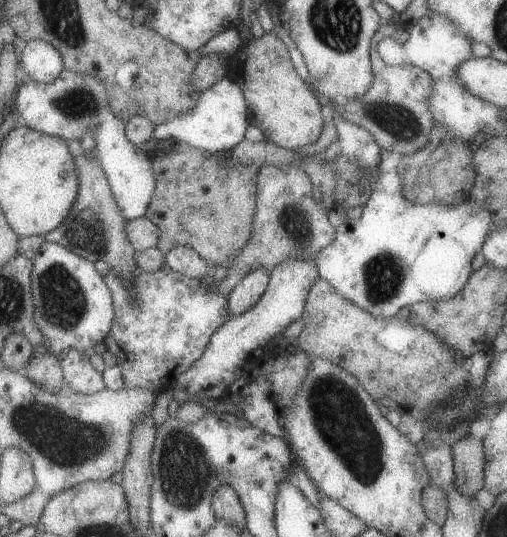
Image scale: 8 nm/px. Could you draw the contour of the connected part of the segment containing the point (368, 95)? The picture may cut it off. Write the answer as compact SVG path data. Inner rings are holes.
M395 16L387 24L379 26L379 30L373 33L370 40L369 56L373 74L373 82L369 90L355 100L333 101L331 106L334 111L345 120L353 122L358 127L365 128L379 148L390 152L399 152L408 155L421 150L431 134L433 128L433 116L429 114L429 92L433 88L433 80L425 71L416 67L390 66L385 64L379 54L377 45L385 38L393 39L395 42L405 42L408 37L408 21Z

